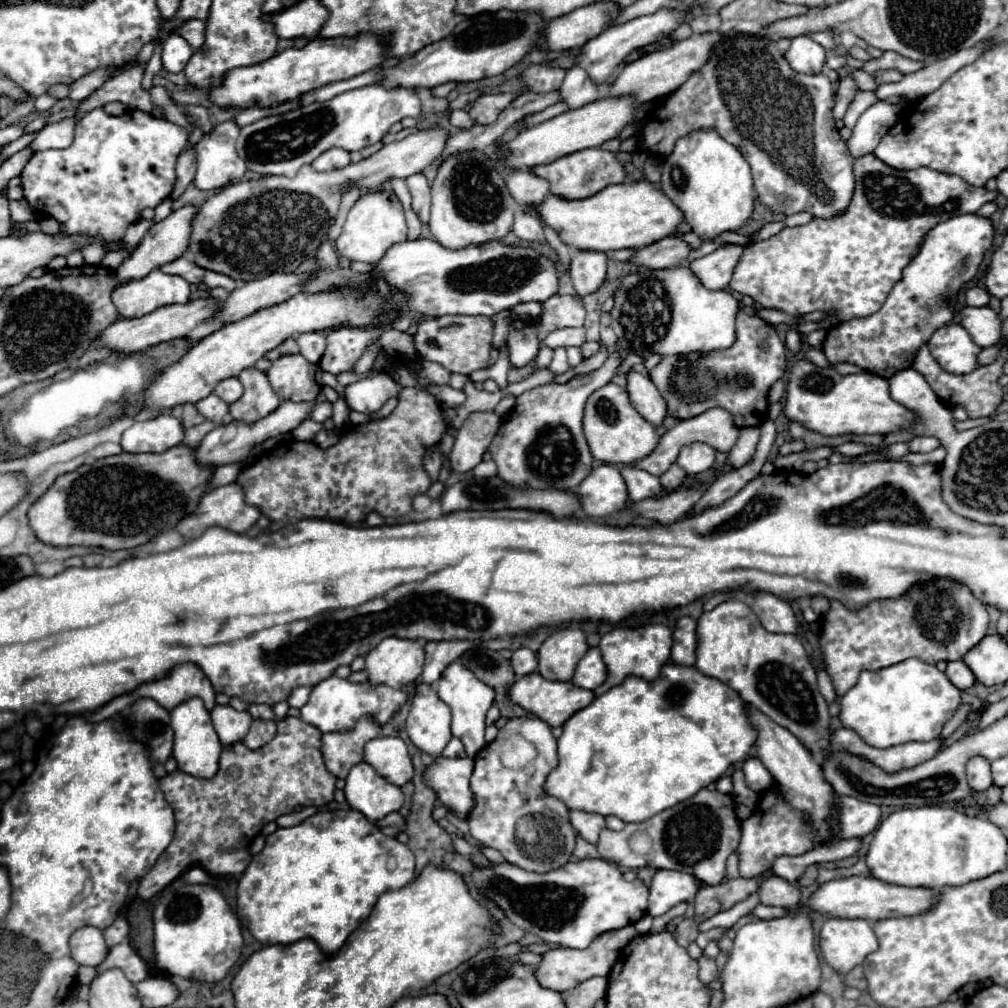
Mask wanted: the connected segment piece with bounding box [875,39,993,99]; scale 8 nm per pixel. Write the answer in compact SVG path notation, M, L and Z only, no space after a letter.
M981 41L975 47L957 51L955 55L941 59L941 61L933 61L927 67L905 75L899 83L889 83L889 85L879 85L879 89L875 91L879 99L891 99L891 97L903 97L903 99L915 99L915 97L923 97L925 93L931 93L933 89L937 89L945 79L949 79L955 71L959 71L965 65L971 65L975 59L979 59L989 47L993 45L993 41Z

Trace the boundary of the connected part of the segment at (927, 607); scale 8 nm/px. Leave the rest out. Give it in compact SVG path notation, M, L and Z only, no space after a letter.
M935 577L931 581L915 583L907 593L897 599L877 599L865 605L859 611L849 611L841 601L831 601L829 611L821 617L821 631L819 631L819 647L823 655L825 671L831 677L837 697L843 697L855 683L863 669L883 669L905 661L909 657L921 659L925 663L935 665L937 661L957 661L963 659L967 651L971 651L985 635L989 627L989 613L987 607L971 593L971 589L953 579Z

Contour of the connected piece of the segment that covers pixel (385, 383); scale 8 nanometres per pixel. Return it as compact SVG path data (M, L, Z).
M381 371L373 377L365 377L353 385L347 385L345 395L353 411L371 415L379 411L387 399L399 397L399 391L401 391L401 385L389 373Z

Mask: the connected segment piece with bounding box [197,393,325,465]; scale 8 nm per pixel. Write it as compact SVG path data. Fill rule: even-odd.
M319 393L313 401L283 401L273 413L269 413L267 417L255 421L255 423L243 423L243 421L231 421L227 425L219 425L215 427L211 433L205 435L205 439L201 441L201 445L197 447L197 461L199 463L211 463L211 465L227 465L227 463L245 463L251 447L277 437L277 435L285 435L289 431L293 431L297 425L301 425L305 419L309 419L313 407L317 403L325 401L325 395Z

